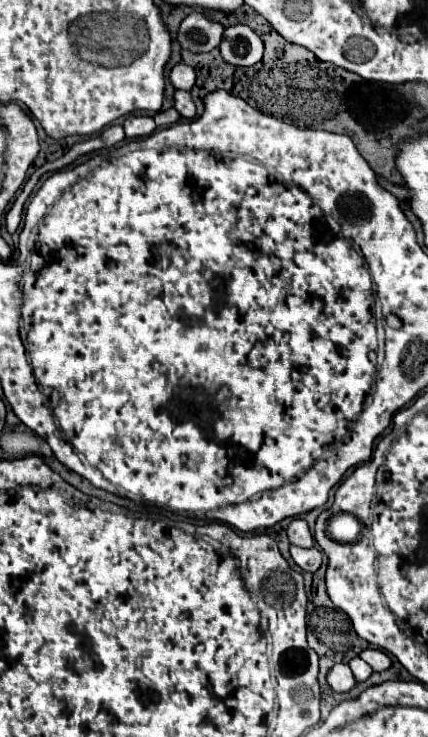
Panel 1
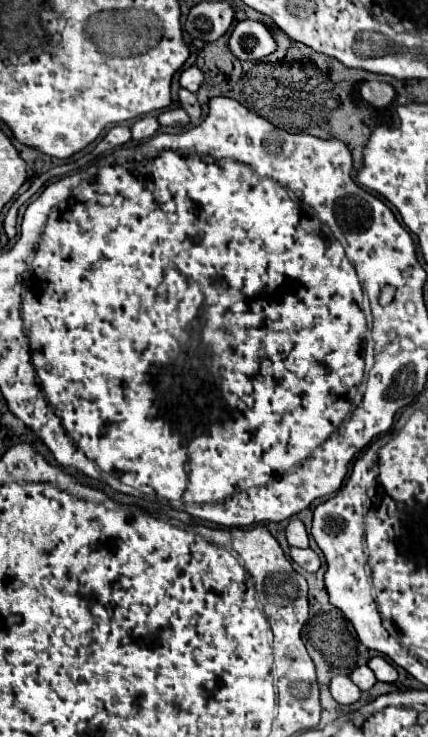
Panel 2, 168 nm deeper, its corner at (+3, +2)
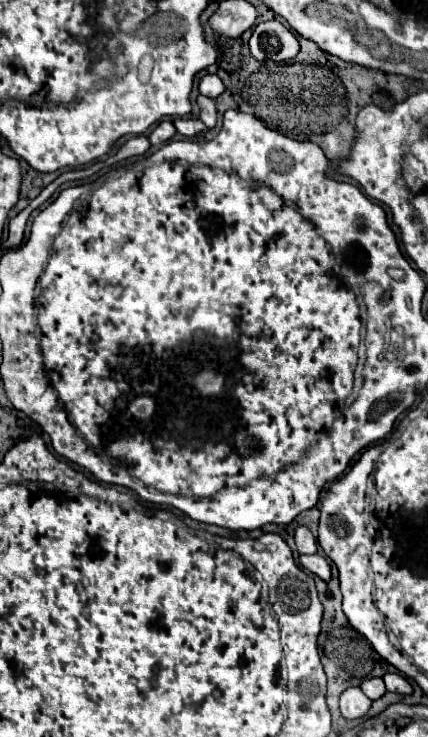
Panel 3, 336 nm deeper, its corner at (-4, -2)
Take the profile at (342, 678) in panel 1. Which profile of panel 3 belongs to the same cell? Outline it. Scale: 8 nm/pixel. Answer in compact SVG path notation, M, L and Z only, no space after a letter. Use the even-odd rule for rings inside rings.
M350 687L340 697L340 713L344 719L360 719L368 713L372 701L362 693L360 687Z

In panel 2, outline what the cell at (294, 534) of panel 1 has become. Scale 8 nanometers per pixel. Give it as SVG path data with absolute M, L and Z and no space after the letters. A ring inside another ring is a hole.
M291 519L287 525L287 541L293 547L309 547L309 537L305 531L305 525L299 519Z

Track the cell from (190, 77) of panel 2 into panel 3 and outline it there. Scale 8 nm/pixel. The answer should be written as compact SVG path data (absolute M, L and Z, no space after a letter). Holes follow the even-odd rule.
M206 75L202 81L200 81L200 93L206 95L206 97L212 97L216 99L220 93L224 93L224 83L220 81L218 75Z

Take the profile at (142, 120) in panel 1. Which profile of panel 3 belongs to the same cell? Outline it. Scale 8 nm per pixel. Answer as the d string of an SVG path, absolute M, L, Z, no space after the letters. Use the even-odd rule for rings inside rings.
M162 121L152 133L150 133L150 143L152 145L164 145L166 141L170 141L176 135L176 129L172 125L172 121Z

